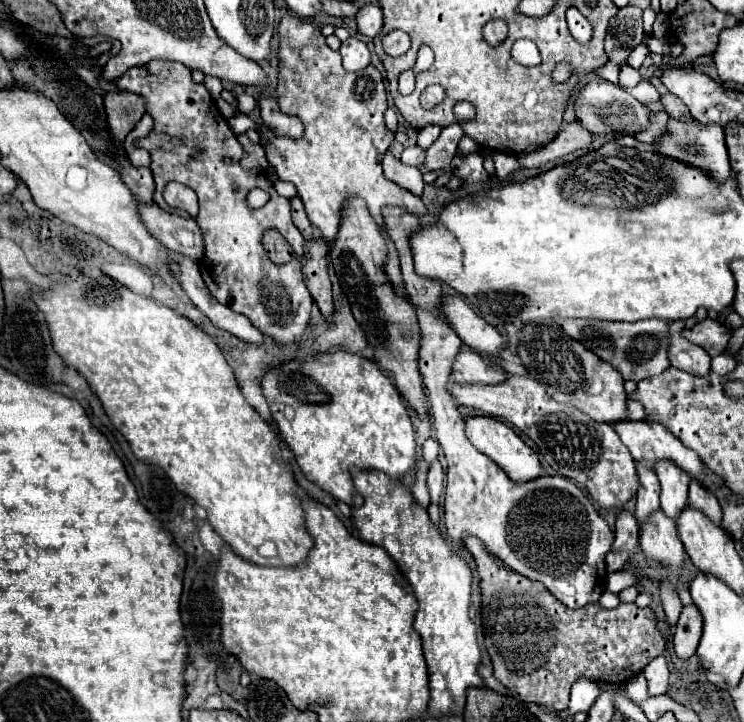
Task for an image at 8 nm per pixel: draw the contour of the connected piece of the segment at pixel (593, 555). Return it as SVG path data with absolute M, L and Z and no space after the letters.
M385 208L385 224L399 252L407 294L419 316L423 336L419 370L429 390L437 440L447 458L445 526L449 538L459 548L465 548L465 536L479 538L507 568L529 580L541 582L567 608L583 608L597 602L605 592L605 554L613 544L611 528L597 514L593 502L571 480L563 476L543 476L529 484L513 484L491 458L481 454L467 440L465 418L461 416L457 400L447 390L455 356L461 350L461 338L441 320L441 316L437 316L441 282L419 276L413 268L411 234L421 230L419 220L413 220L413 216L401 212L401 208Z

